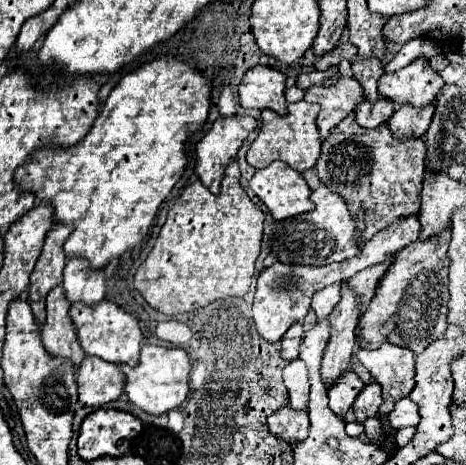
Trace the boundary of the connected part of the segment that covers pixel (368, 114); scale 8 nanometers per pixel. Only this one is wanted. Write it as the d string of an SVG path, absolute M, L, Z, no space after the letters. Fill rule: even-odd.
M380 98L376 102L364 100L356 108L356 122L360 122L362 128L376 128L376 126L382 126L384 122L388 122L392 112L394 112L394 104L386 102L386 98Z

